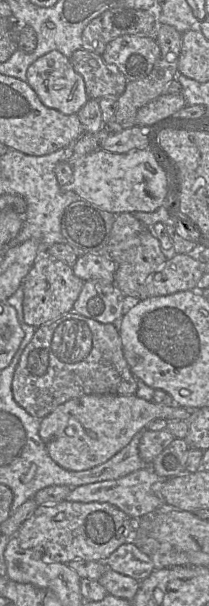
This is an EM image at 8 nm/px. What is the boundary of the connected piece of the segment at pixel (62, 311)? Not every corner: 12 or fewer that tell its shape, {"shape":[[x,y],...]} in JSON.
{"shape":[[39,256],[22,282],[24,322],[73,311],[83,284],[71,266]]}

